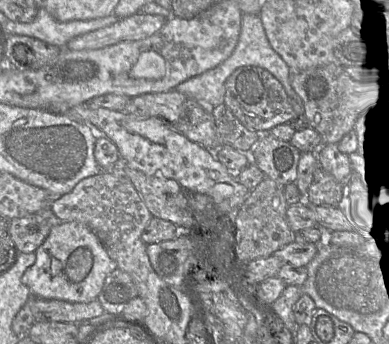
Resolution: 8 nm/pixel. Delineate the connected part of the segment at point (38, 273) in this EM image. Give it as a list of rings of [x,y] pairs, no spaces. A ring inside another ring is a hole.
[[[60,222],[55,225],[34,253],[36,261],[26,269],[21,281],[33,296],[42,299],[79,303],[95,300],[106,276],[118,268],[96,234],[78,222]]]

